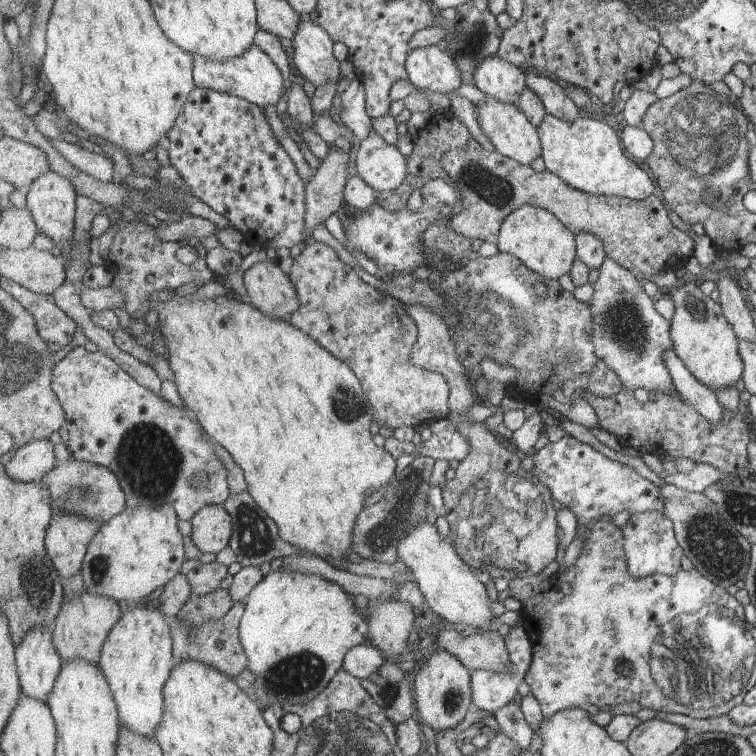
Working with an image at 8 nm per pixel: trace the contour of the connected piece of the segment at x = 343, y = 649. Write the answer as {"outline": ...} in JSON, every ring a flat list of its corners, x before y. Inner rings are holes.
{"outline":[[282,566,282,568,276,571,271,571,248,596,246,611,240,626,240,639,249,657,249,666,247,669,251,670,255,676,255,682,250,689,253,698,257,700,263,708,284,706,285,703,307,703,315,699,317,695,320,695,329,686,329,683,332,682,335,675,343,668,344,658,348,655,348,652,353,647,359,646,363,644,365,640,369,639,369,631,370,628,367,618,361,615,361,612,359,612,359,609,355,606,353,596,340,584,327,580,322,576,310,575,303,571,295,571,285,566]]}

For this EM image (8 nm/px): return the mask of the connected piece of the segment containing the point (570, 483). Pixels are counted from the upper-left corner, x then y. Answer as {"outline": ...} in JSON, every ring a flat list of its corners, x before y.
{"outline":[[565,435,556,442,549,441,542,449,534,452,532,458,534,466,531,471,533,471,535,478,539,479,553,493,554,499,558,500,562,507,570,508,577,515,577,533,581,530,581,534,577,534,575,540,568,546,565,558,559,562,556,572,561,572,577,562,584,547,584,534,588,526,591,523,596,523,596,520,603,519,605,515,611,518,623,510,626,510,630,515,645,511,664,512,665,503,660,488,651,480,641,476,635,467,611,460,609,456,595,451,590,445,580,442,571,435]]}

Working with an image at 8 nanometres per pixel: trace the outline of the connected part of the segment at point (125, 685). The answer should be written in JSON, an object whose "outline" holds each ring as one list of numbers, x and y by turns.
{"outline":[[130,606,128,611,122,614,119,622,109,633,108,639,102,648,99,666,103,669,106,679,109,681,113,694,120,710,121,728,127,727,140,735,153,737,159,728,163,718,163,686,170,679,171,670,176,666,174,658,174,640,172,637,172,620,161,610,152,606]]}

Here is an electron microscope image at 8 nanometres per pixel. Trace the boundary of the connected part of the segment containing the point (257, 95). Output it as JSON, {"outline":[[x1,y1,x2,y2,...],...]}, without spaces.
{"outline":[[257,43,243,56,238,56,235,59,218,61,201,55,194,55,194,60,194,79,199,88,241,97,263,109,275,106,285,92,285,78,283,78,281,69]]}

